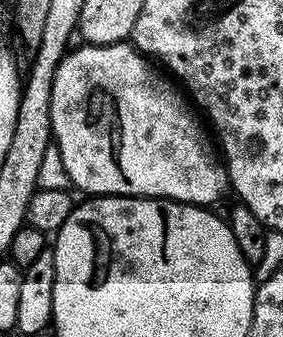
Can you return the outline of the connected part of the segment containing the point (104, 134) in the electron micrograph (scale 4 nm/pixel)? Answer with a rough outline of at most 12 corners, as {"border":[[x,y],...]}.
{"border":[[132,43],[66,52],[74,189],[213,206],[229,174]]}

